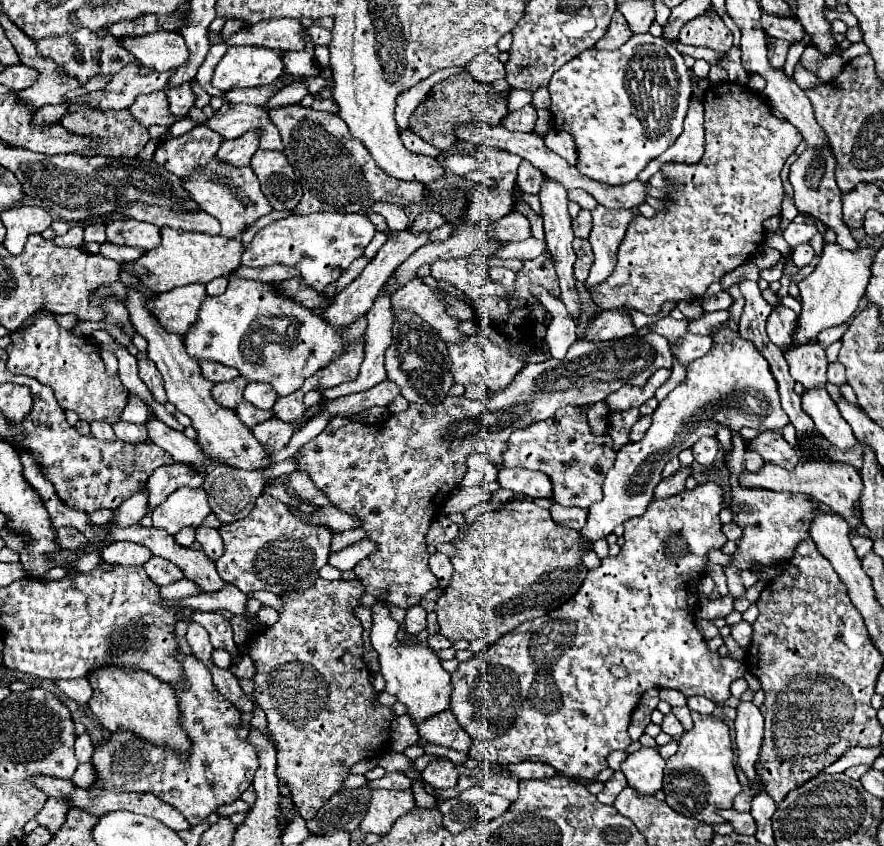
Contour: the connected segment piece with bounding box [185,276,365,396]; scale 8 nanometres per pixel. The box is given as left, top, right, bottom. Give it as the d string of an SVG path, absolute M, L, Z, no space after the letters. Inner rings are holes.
M231 276L225 294L205 298L195 326L185 334L185 346L199 362L213 360L233 366L249 382L271 384L279 396L287 396L313 372L325 368L343 350L345 342L355 342L363 336L365 318L337 334L337 330L329 330L321 322L321 316L285 296L275 284Z

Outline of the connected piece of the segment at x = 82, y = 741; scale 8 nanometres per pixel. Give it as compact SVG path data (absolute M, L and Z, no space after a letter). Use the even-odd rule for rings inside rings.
M81 734L77 736L77 742L75 742L75 754L77 754L77 760L79 762L89 762L91 754L93 754L93 740L89 734Z

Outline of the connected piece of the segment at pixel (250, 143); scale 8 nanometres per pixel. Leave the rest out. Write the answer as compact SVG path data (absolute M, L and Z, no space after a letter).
M251 130L251 132L243 134L237 140L225 140L221 144L217 156L223 162L229 162L233 166L249 166L251 156L259 148L259 138L261 138L261 132L259 130Z

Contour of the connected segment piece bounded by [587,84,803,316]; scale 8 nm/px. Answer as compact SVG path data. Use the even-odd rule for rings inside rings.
M725 84L709 86L703 98L705 106L705 154L697 164L665 164L663 174L673 182L667 194L673 202L665 202L669 212L657 212L653 218L637 216L617 250L617 264L609 278L589 286L591 300L601 310L633 308L647 316L655 316L667 300L699 300L705 290L721 280L727 272L751 260L755 250L763 244L763 222L781 212L783 184L781 168L789 154L795 152L803 140L799 130L773 116L771 108L755 92L739 92L739 88L725 88Z

